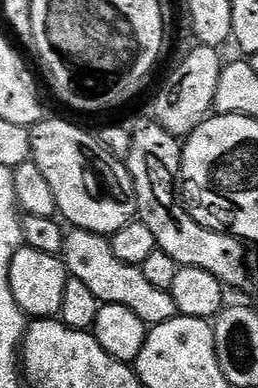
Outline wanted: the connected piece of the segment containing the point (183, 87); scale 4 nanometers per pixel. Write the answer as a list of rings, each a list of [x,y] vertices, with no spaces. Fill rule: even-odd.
[[[193,47],[193,52],[169,74],[156,96],[152,108],[156,111],[155,123],[177,138],[187,138],[212,112],[214,94],[218,91],[218,78],[222,67],[221,53],[214,48]]]

